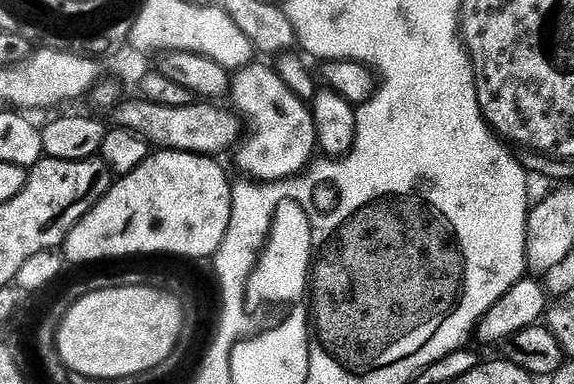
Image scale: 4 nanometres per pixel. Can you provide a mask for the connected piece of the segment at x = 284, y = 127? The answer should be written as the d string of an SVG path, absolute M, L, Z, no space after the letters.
M246 64L231 78L232 109L239 115L249 135L236 143L237 166L246 179L257 184L274 184L295 179L314 161L317 129L310 107L291 92L276 69Z

